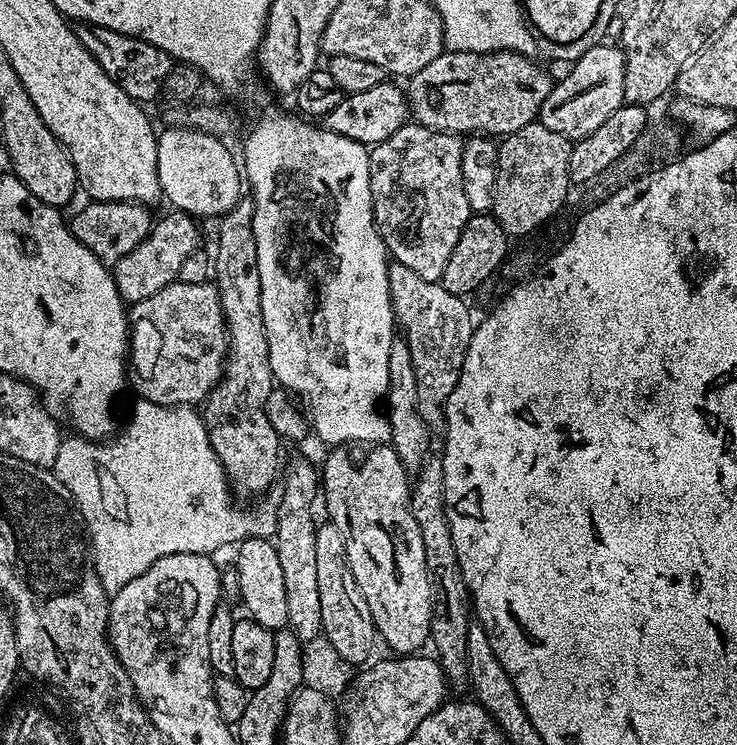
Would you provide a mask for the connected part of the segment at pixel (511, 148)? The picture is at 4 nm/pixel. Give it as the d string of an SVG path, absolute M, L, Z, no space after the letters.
M538 122L522 126L522 130L511 132L499 141L498 162L496 163L496 189L492 192L491 215L502 226L502 230L510 238L528 236L536 232L560 207L568 196L570 189L570 150L573 141L562 138L562 134L554 134L554 130L546 130Z

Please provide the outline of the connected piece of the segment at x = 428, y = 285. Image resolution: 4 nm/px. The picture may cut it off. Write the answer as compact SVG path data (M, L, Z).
M389 263L390 312L400 323L402 338L410 346L410 358L414 358L414 379L418 381L418 414L433 433L444 432L444 411L450 398L450 390L458 386L462 374L462 362L466 362L466 350L474 327L474 319L468 313L465 297L450 294L439 282L426 282L418 278L410 266Z

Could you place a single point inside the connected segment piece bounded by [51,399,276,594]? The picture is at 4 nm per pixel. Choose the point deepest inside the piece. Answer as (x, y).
(157, 488)

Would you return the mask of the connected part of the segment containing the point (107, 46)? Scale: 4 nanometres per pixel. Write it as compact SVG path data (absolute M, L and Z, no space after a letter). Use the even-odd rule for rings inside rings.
M80 26L76 28L76 37L90 50L94 62L106 70L106 74L130 98L137 102L144 100L157 99L160 96L160 90L166 82L166 74L170 74L173 66L173 59L166 54L166 50L158 50L158 46L150 46L142 38L134 38L130 34L118 34L118 30L106 30L106 26Z

